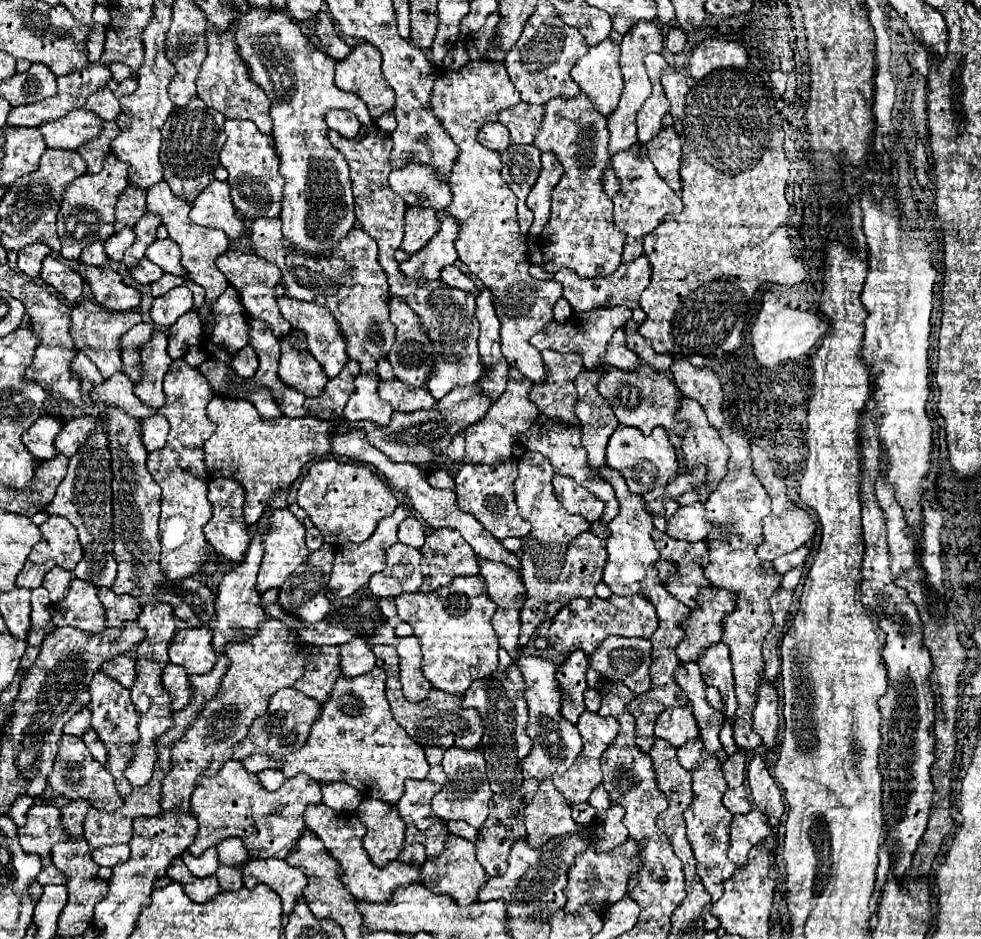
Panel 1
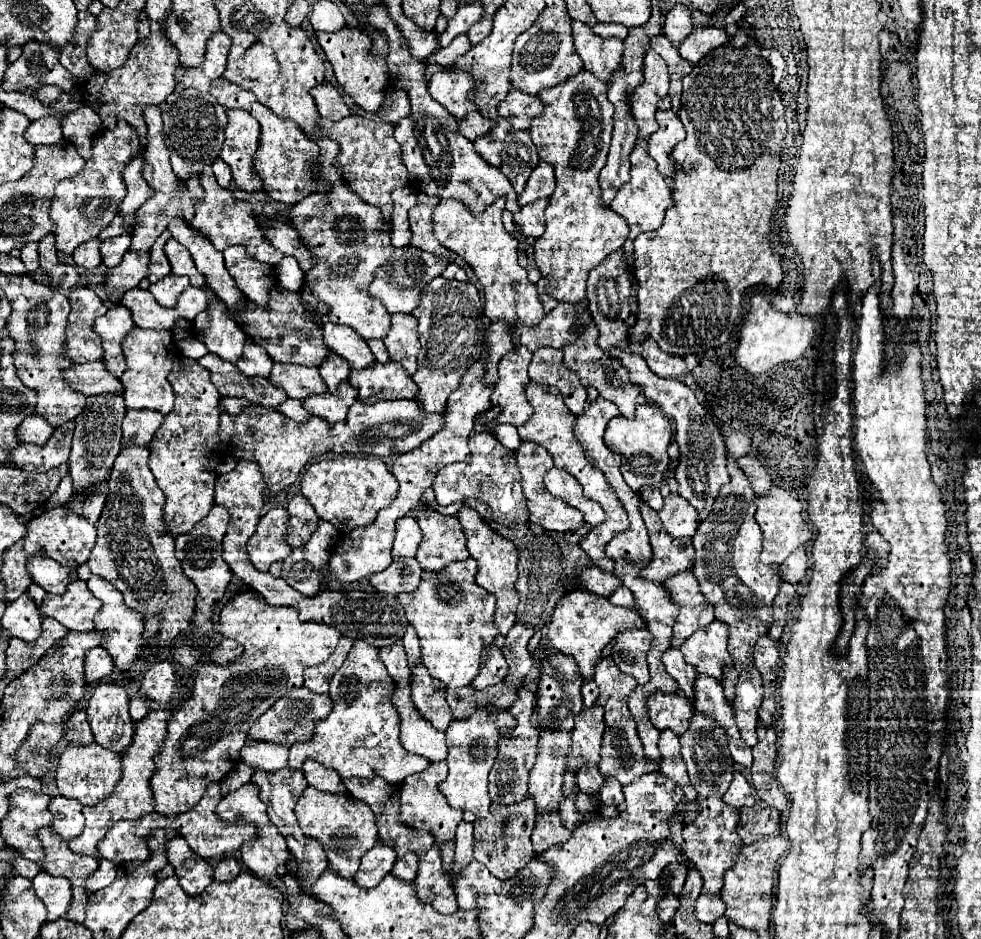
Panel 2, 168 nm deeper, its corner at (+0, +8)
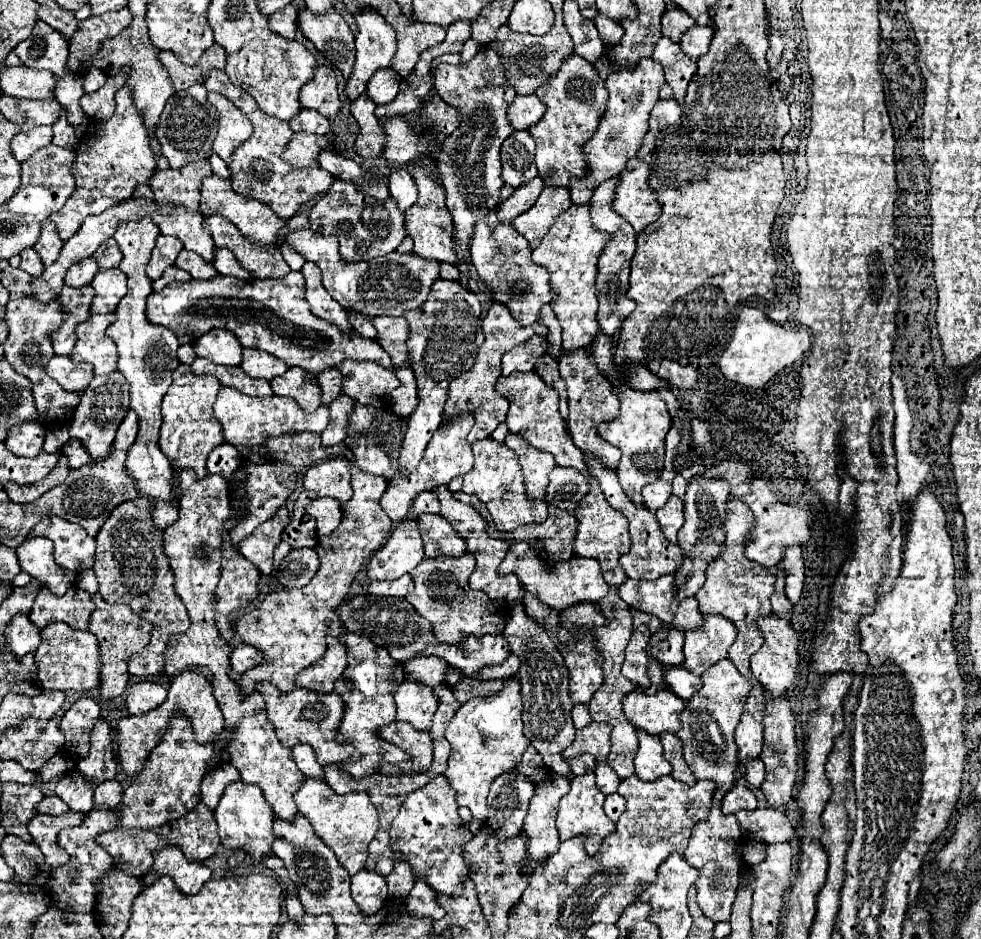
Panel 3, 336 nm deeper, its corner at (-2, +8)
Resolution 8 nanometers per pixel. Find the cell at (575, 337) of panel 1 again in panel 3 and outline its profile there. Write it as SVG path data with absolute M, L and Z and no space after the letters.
M493 302L493 306L489 308L489 312L487 312L487 316L481 324L481 328L483 328L483 334L485 334L485 342L481 344L481 348L475 356L475 364L473 364L471 370L461 372L457 378L453 378L449 382L449 398L447 398L447 404L445 404L445 410L443 410L445 422L451 422L455 416L461 416L463 412L471 412L475 416L475 426L471 428L471 432L467 436L469 444L473 444L475 440L489 438L491 432L497 428L497 424L505 422L509 402L505 400L505 396L501 396L495 390L495 382L501 376L501 356L507 350L511 350L513 346L521 344L523 340L529 340L533 336L545 338L547 332L549 332L547 326L543 326L543 324L533 324L529 328L521 328L521 324L499 302Z

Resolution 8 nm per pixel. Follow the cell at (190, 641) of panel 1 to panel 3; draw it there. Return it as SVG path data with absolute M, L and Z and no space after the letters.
M241 644L231 654L231 668L235 672L245 672L257 664L265 664L265 660L267 658L265 658L265 654L261 654L261 650L247 646L247 644Z

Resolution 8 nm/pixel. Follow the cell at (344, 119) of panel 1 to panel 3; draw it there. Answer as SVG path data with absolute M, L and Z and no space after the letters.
M317 64L313 80L309 80L299 92L299 102L301 108L315 110L327 118L335 118L341 108L335 72L325 64Z

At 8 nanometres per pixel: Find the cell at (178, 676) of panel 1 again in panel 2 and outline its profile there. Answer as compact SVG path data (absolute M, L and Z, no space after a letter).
M169 660L155 662L145 672L141 688L147 694L147 698L151 698L159 704L169 704L173 694L177 692L177 676L173 670L173 662L169 662Z

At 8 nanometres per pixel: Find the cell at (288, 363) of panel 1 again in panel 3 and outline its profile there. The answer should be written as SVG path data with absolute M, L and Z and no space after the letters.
M289 368L283 376L273 378L271 388L277 396L293 398L307 412L315 412L321 404L321 388L315 382L309 382L301 368Z

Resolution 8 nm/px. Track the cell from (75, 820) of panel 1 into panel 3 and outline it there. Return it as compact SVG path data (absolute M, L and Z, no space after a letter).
M47 796L41 800L41 804L37 804L37 812L49 814L49 816L59 816L59 814L69 812L69 808L57 796Z

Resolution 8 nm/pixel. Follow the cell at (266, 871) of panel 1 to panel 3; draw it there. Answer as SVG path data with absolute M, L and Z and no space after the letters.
M241 780L229 784L219 800L219 806L215 808L215 820L219 826L219 838L225 848L243 848L253 862L261 862L265 854L271 854L271 842L273 842L273 810L267 804L263 792L255 784L245 784Z

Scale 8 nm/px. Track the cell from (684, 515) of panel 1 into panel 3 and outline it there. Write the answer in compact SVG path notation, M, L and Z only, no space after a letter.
M671 496L663 508L655 512L655 518L669 542L677 542L677 532L683 526L683 502L677 496Z

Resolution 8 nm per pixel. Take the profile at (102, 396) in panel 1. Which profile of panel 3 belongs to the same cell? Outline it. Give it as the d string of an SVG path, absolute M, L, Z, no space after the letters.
M53 356L53 360L49 360L49 364L45 366L45 372L67 392L85 390L93 378L93 366L75 364L65 356Z

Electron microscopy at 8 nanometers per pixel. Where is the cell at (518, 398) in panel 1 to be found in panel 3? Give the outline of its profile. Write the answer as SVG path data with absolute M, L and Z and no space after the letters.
M533 336L531 340L525 340L523 344L511 348L503 356L503 376L509 376L511 372L533 370L535 362L543 354L543 350L547 350L547 338L541 338L541 336Z

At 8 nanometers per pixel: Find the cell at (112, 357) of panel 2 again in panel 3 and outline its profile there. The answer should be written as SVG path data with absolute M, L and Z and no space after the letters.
M91 314L89 320L77 326L77 344L71 352L75 362L93 366L93 374L109 374L117 370L117 346L105 334L105 328L115 320L113 314Z

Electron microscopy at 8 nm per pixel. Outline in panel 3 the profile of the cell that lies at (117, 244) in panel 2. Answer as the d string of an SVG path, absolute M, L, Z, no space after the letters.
M109 238L97 248L93 258L99 264L99 268L115 268L121 262L121 250L119 250L117 242L113 238Z

